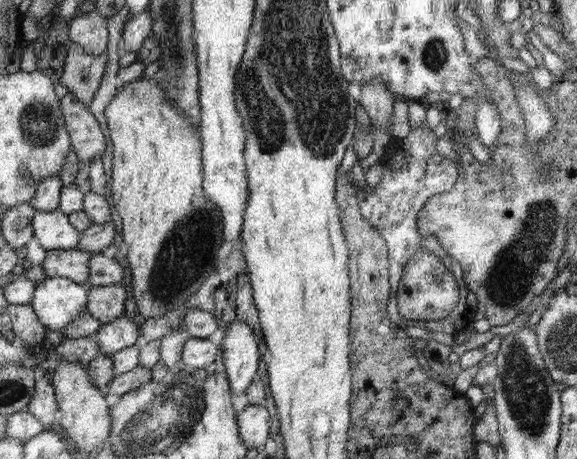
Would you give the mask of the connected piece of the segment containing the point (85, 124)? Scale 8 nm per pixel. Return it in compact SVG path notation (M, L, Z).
M68 92L61 100L61 111L66 112L66 128L70 128L70 140L74 140L73 151L84 166L106 150L106 136L90 113L89 108Z

